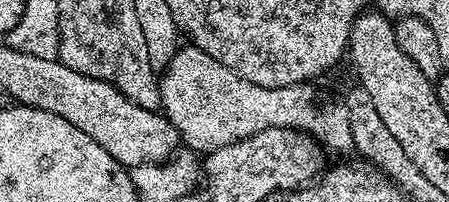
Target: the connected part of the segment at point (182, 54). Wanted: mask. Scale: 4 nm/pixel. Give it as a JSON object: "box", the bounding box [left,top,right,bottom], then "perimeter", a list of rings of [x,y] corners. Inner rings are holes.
{"box":[159,44,299,152],"perimeter":[[[192,44],[182,45],[173,55],[173,59],[160,75],[159,89],[161,91],[160,109],[169,123],[177,129],[178,139],[184,145],[186,142],[190,146],[186,147],[193,152],[218,150],[229,146],[232,142],[238,142],[240,138],[250,138],[252,134],[257,134],[269,126],[289,128],[299,118],[298,111],[295,109],[294,95],[292,98],[289,95],[292,93],[288,89],[268,90],[250,82],[243,82],[239,75],[231,72],[231,68],[219,64],[211,56],[207,56],[207,52],[203,52]]]}

